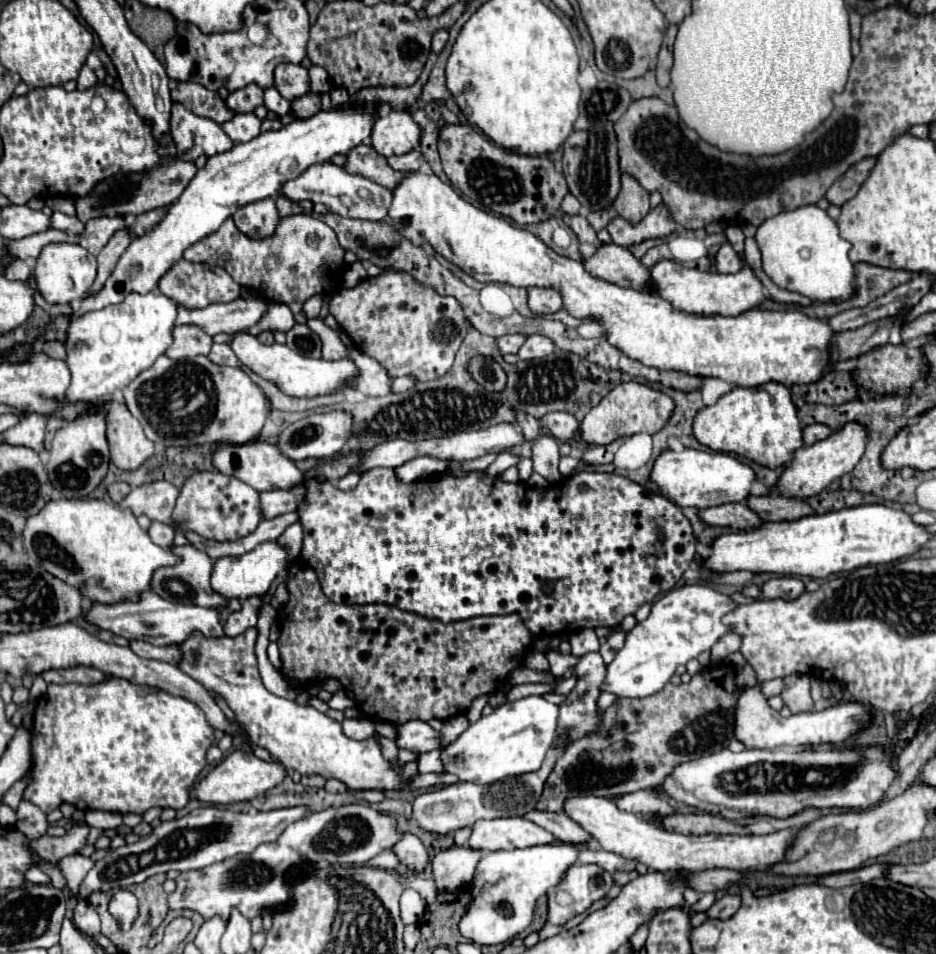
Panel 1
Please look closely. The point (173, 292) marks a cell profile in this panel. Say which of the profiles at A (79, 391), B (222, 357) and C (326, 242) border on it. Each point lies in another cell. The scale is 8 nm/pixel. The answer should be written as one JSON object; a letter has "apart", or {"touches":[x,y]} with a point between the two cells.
{"A":{"touches":[169,297]},"B":"apart","C":{"touches":[224,268]}}

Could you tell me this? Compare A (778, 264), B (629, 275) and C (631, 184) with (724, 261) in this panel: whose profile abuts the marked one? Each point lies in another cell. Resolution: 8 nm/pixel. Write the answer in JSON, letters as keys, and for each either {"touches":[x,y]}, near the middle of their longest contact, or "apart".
{"A":"apart","B":"apart","C":"apart"}

